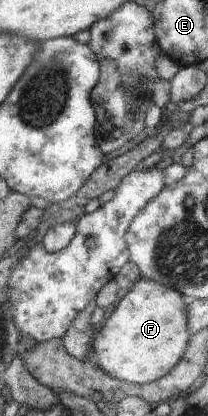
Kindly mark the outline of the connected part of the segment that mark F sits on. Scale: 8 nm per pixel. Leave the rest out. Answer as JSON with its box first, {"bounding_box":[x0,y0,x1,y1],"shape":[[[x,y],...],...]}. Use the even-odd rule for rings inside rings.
{"bounding_box":[91,278,190,384],"shape":[[[142,278],[121,298],[112,316],[96,333],[91,358],[112,378],[130,384],[156,382],[172,371],[188,347],[190,333],[182,294]]]}

